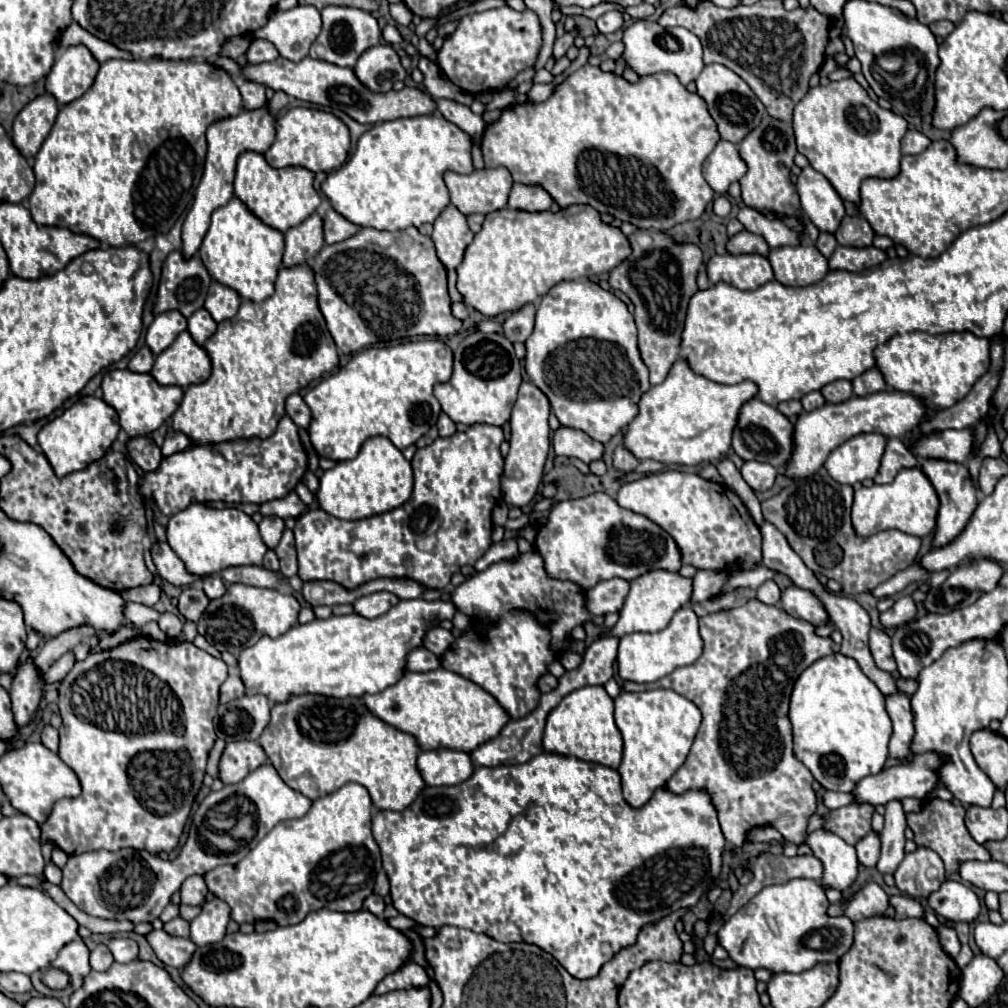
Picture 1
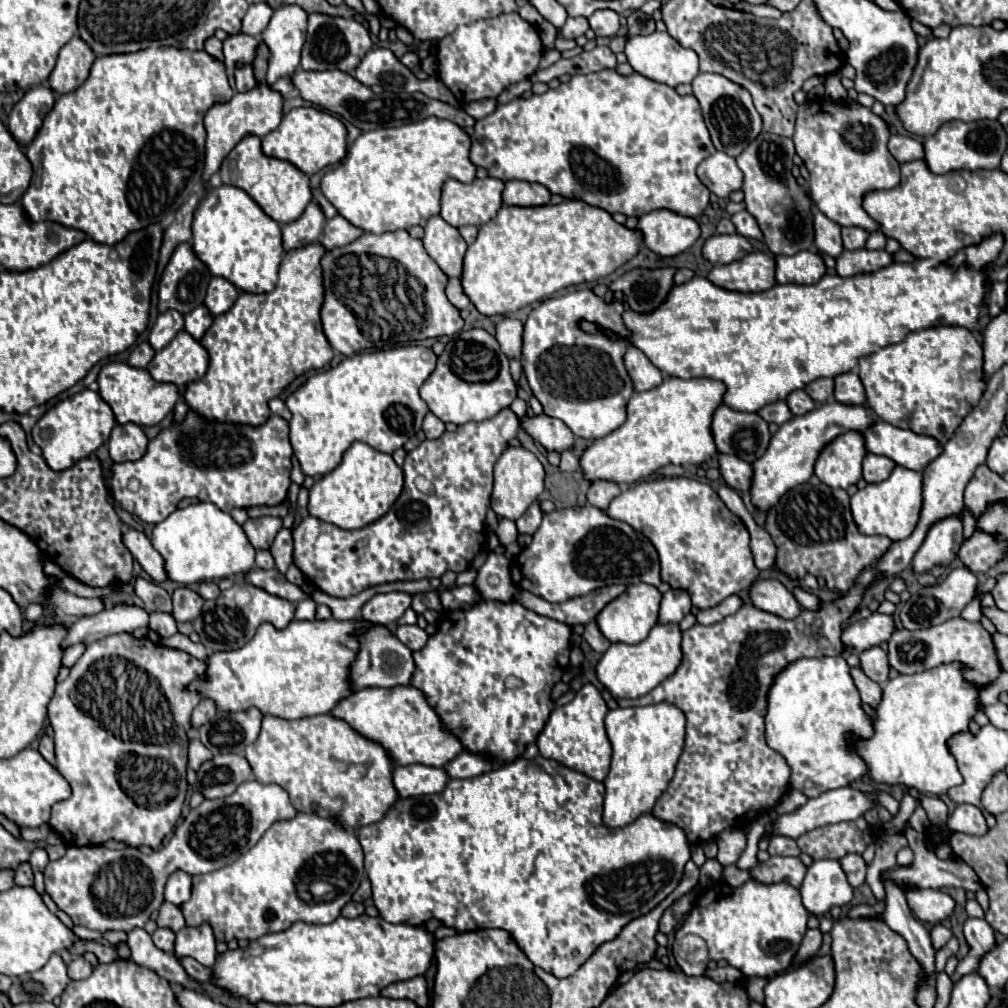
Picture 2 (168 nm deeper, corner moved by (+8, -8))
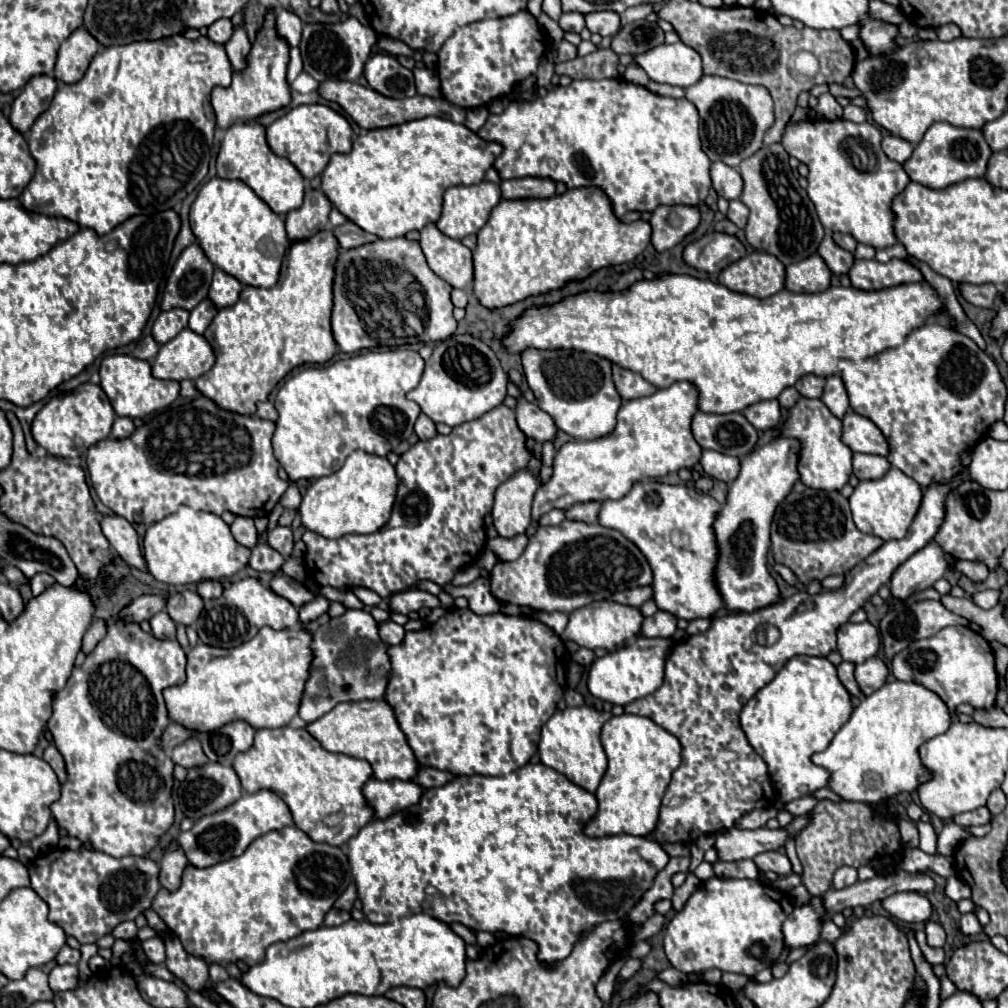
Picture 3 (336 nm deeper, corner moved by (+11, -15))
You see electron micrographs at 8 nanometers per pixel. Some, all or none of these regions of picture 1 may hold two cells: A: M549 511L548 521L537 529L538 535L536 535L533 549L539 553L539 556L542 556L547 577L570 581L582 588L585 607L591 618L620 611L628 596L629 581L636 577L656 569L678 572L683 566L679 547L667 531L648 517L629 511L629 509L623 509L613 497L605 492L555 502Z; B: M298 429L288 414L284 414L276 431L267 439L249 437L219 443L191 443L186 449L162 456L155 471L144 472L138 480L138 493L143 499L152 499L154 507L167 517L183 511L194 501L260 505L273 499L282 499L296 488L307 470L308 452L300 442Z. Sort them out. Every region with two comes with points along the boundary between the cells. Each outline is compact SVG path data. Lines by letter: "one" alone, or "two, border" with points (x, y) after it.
A: two, border (628, 582), (623, 578), (608, 578), (600, 580), (585, 592)
B: one

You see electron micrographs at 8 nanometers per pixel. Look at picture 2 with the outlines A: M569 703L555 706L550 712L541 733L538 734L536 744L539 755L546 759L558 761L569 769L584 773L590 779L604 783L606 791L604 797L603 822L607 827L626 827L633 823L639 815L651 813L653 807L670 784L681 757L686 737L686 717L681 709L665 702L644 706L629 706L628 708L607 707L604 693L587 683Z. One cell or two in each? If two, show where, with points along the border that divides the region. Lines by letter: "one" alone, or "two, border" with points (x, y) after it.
A: two, border (608, 709), (604, 718), (604, 728), (611, 745), (611, 755), (610, 766), (603, 781)

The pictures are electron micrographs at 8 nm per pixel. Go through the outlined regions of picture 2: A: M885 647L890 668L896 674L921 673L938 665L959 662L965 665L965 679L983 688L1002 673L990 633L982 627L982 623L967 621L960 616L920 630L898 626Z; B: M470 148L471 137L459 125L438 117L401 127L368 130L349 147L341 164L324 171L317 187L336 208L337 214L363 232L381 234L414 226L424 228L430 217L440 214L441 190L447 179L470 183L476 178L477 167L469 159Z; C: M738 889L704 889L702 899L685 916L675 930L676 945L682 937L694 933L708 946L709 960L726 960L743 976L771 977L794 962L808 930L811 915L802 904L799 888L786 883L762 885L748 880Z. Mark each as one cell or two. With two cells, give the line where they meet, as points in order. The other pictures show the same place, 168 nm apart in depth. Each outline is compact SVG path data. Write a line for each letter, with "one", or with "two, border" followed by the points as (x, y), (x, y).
A: one
B: one
C: one

